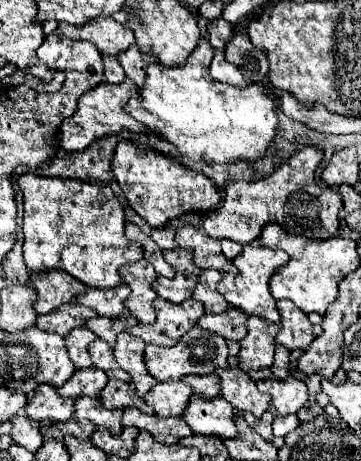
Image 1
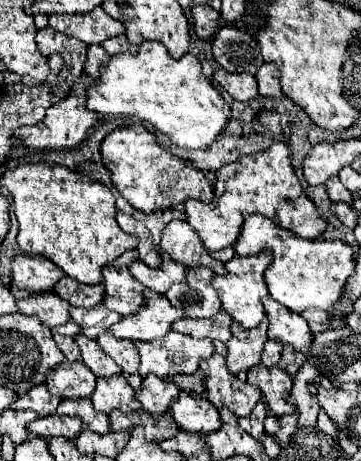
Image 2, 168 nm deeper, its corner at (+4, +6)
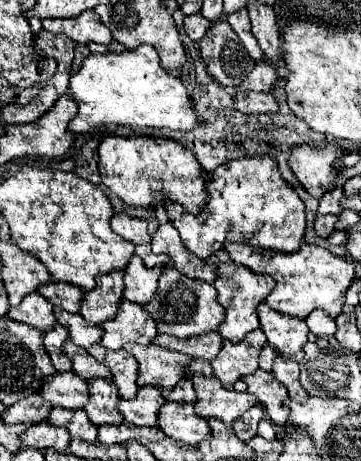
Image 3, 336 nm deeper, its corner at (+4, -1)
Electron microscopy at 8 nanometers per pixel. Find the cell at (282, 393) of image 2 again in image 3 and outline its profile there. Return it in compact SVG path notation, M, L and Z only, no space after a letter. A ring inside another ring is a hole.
M256 370L250 376L242 378L248 384L248 392L258 398L258 402L264 406L268 418L276 426L284 426L284 420L288 420L288 390L284 384L280 384L272 372Z

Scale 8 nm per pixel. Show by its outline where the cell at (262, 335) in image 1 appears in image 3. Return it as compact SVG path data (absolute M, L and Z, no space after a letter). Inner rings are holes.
M262 330L250 332L238 344L224 342L218 356L210 362L212 376L218 378L224 388L232 390L236 380L258 370L258 356L264 342L266 342L266 336Z

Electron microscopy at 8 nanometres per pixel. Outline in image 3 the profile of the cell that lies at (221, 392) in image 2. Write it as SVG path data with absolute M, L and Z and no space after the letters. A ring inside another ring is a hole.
M196 374L192 376L192 384L198 398L194 404L194 412L200 418L220 418L226 426L232 426L238 416L258 404L256 396L248 392L240 394L236 390L226 390L214 376L204 378Z

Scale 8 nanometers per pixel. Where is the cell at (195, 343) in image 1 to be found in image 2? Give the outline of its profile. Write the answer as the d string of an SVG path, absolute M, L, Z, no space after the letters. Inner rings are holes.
M168 333L160 341L136 341L140 353L140 375L150 373L158 377L170 377L178 373L196 373L202 359L214 355L210 339L194 339L184 333Z

